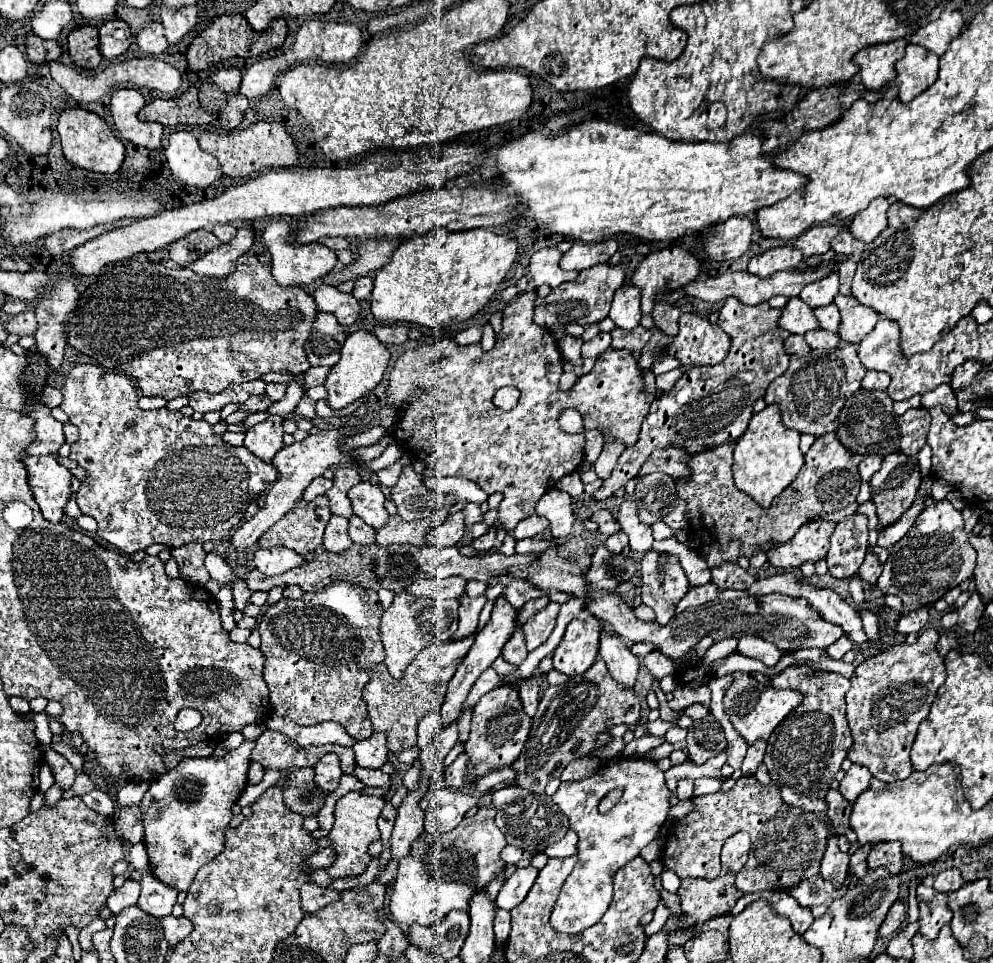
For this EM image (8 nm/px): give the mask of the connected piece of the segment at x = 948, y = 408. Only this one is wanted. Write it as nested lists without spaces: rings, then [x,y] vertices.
[[[942,385],[936,387],[934,391],[928,391],[926,395],[922,395],[922,407],[930,409],[930,407],[942,407],[942,411],[946,415],[956,415],[958,407],[956,407],[956,395],[952,391],[950,385]]]

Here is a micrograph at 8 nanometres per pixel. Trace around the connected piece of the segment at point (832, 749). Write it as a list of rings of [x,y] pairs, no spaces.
[[[786,667],[782,673],[770,677],[770,685],[779,689],[794,689],[804,693],[804,701],[786,717],[776,729],[774,735],[768,739],[764,765],[768,767],[770,779],[778,785],[782,801],[790,807],[798,807],[802,811],[810,811],[830,827],[830,839],[826,843],[826,851],[820,863],[820,875],[834,883],[834,887],[842,887],[848,875],[848,853],[842,853],[836,843],[836,833],[832,829],[832,821],[826,815],[826,793],[830,791],[830,783],[834,775],[840,771],[842,761],[852,745],[852,737],[848,731],[848,723],[844,717],[844,695],[850,689],[850,679],[828,673],[816,671],[811,676],[798,673],[794,667]]]

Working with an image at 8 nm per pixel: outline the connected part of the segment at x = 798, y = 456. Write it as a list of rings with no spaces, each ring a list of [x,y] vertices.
[[[768,405],[764,411],[754,413],[746,433],[734,445],[732,473],[736,487],[748,493],[760,507],[770,507],[772,499],[794,481],[804,465],[804,455],[798,445],[800,433],[782,425],[780,409],[776,405]]]

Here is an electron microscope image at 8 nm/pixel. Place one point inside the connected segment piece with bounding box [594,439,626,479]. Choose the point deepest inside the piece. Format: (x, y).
(610, 453)

